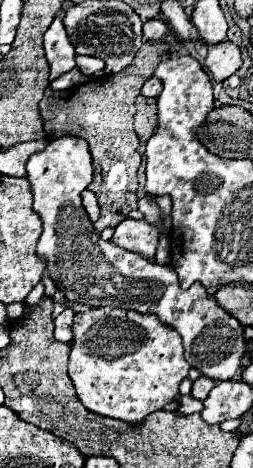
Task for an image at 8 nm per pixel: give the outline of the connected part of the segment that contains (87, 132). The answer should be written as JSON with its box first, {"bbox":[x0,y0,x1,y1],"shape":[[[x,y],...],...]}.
{"bbox":[40,42,168,232],"shape":[[[144,42],[134,58],[134,62],[124,68],[124,72],[102,76],[86,86],[80,86],[82,92],[52,92],[46,90],[40,112],[44,120],[46,138],[54,140],[60,136],[78,136],[84,138],[90,146],[92,166],[94,166],[94,180],[90,182],[88,190],[98,196],[100,202],[100,220],[94,222],[94,228],[102,232],[108,226],[118,226],[130,210],[136,208],[138,196],[138,168],[140,168],[140,152],[138,152],[138,136],[132,126],[136,106],[134,98],[140,94],[142,84],[154,74],[162,56],[168,54],[168,44],[148,44]]]}

